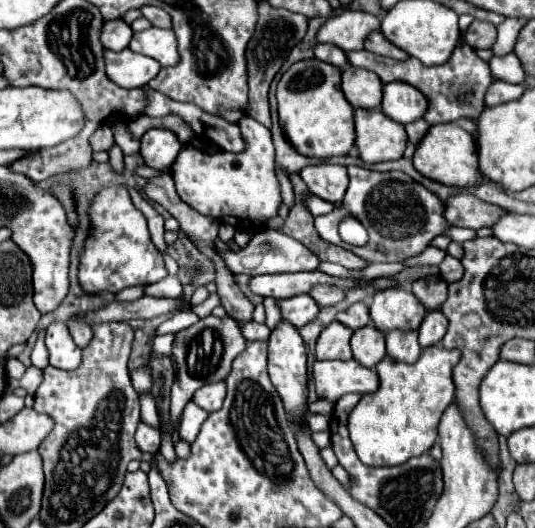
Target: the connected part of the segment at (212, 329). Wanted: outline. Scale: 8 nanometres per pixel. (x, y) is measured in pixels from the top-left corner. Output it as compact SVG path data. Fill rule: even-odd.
M209 315L205 319L199 319L199 323L179 331L175 335L175 343L173 343L173 357L177 363L177 375L171 387L171 415L167 421L167 429L173 433L173 423L175 419L181 417L185 403L191 401L193 393L207 383L213 381L223 381L223 377L227 377L227 373L231 371L231 363L233 359L247 347L245 337L241 335L237 323L231 317L215 317Z

